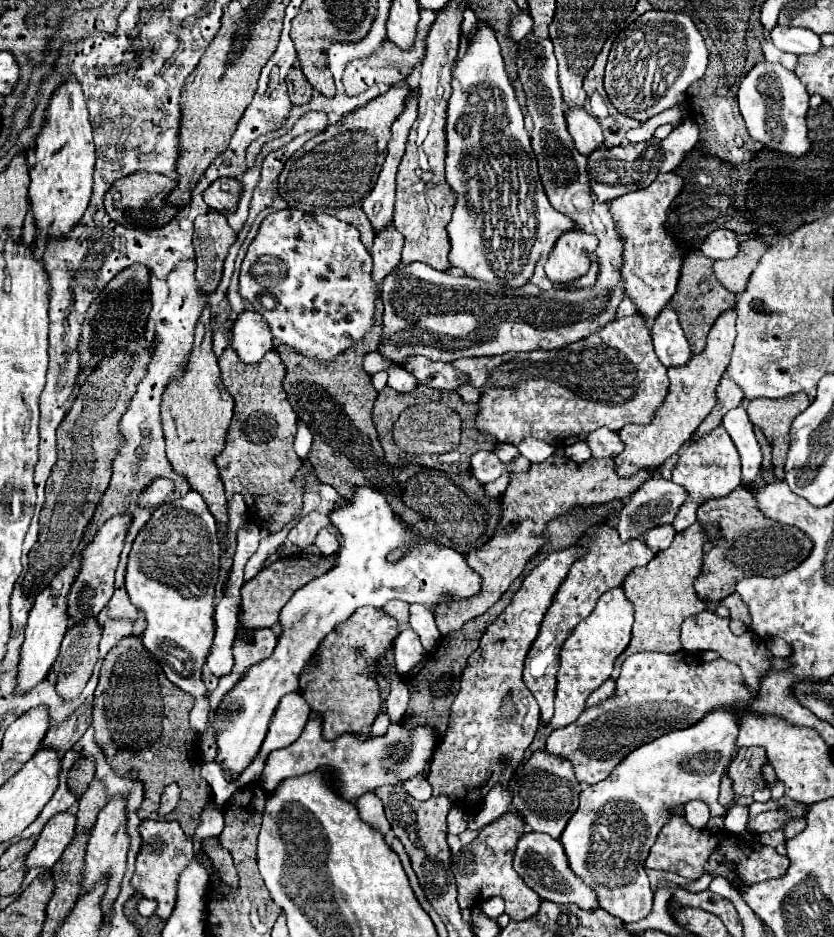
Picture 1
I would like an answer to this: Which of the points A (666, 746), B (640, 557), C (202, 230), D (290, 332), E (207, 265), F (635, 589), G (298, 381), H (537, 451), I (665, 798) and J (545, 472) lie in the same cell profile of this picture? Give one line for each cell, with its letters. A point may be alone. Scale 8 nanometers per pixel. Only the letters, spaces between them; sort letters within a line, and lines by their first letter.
A I
B
C E
D
F
G
H
J

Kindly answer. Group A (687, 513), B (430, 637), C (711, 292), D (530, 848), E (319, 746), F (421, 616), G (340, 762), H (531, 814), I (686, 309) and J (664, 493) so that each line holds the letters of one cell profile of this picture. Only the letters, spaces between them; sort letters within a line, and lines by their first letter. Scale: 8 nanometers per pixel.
A
B F
C I
D
E G
H
J

